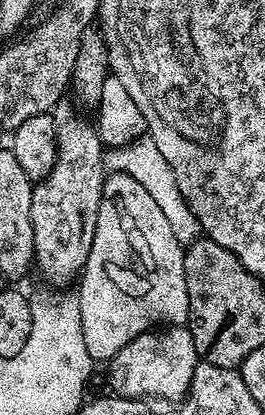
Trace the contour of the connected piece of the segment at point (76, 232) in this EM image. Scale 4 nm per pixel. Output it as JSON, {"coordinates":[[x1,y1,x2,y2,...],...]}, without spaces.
{"coordinates":[[64,99,55,104,55,162,53,171,44,181,34,182,29,203,29,219,33,221,33,247,35,248,34,268,48,281,48,286,59,287,62,281,74,282,89,259,89,247,93,247,93,231,97,227,97,211,103,194,103,152,105,146,99,138,99,130,91,125]]}

